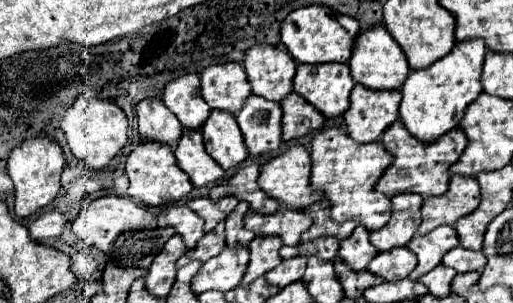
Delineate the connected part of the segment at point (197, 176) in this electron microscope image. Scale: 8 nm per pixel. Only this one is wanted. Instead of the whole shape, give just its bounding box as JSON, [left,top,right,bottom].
[175,132,225,186]

